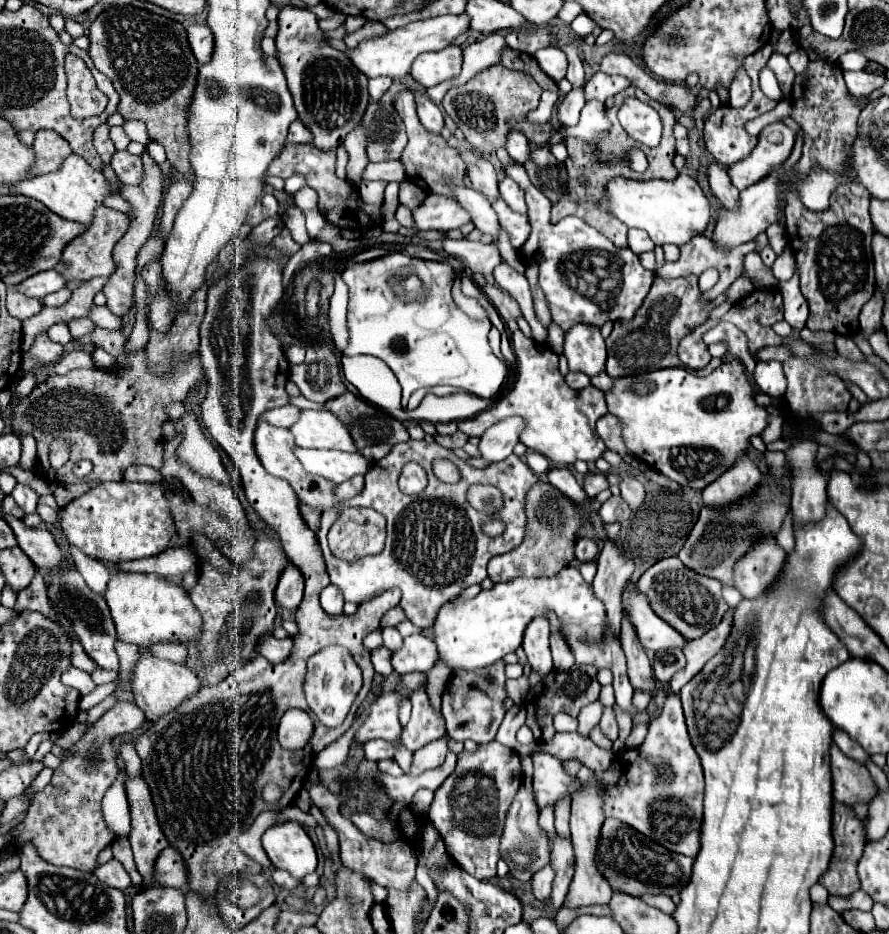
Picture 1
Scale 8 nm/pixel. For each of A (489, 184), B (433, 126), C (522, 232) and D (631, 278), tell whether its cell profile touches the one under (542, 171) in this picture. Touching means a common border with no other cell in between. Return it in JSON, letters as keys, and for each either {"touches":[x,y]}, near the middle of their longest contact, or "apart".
{"A":"apart","B":"apart","C":"apart","D":{"touches":[535,185]}}

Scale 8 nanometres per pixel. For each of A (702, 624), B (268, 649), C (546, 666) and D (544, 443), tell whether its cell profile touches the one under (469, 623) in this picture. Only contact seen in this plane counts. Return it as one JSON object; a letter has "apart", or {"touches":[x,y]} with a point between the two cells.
{"A":"apart","B":"apart","C":{"touches":[527,627]},"D":"apart"}

